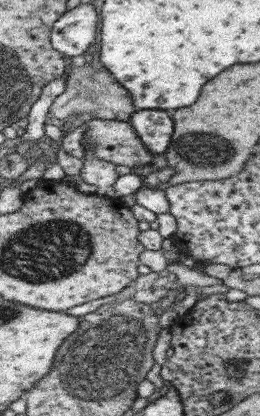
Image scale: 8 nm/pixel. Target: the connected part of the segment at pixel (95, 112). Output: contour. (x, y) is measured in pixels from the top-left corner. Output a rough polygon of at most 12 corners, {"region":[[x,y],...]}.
{"region":[[72,67],[49,116],[129,122],[137,112],[110,72]]}

